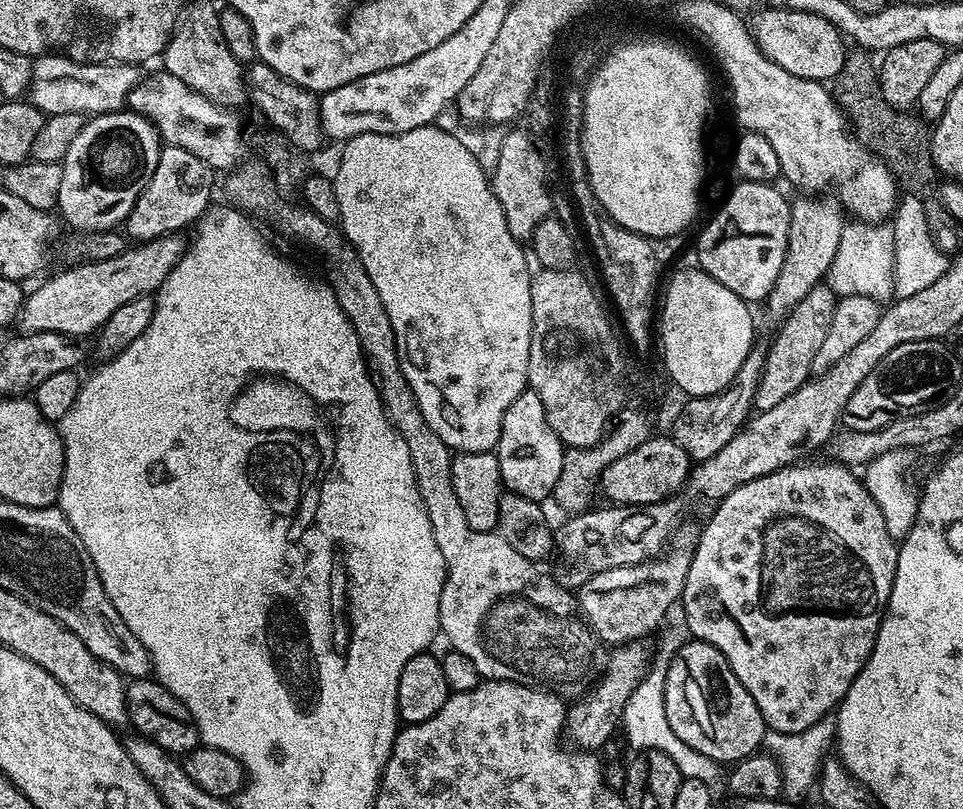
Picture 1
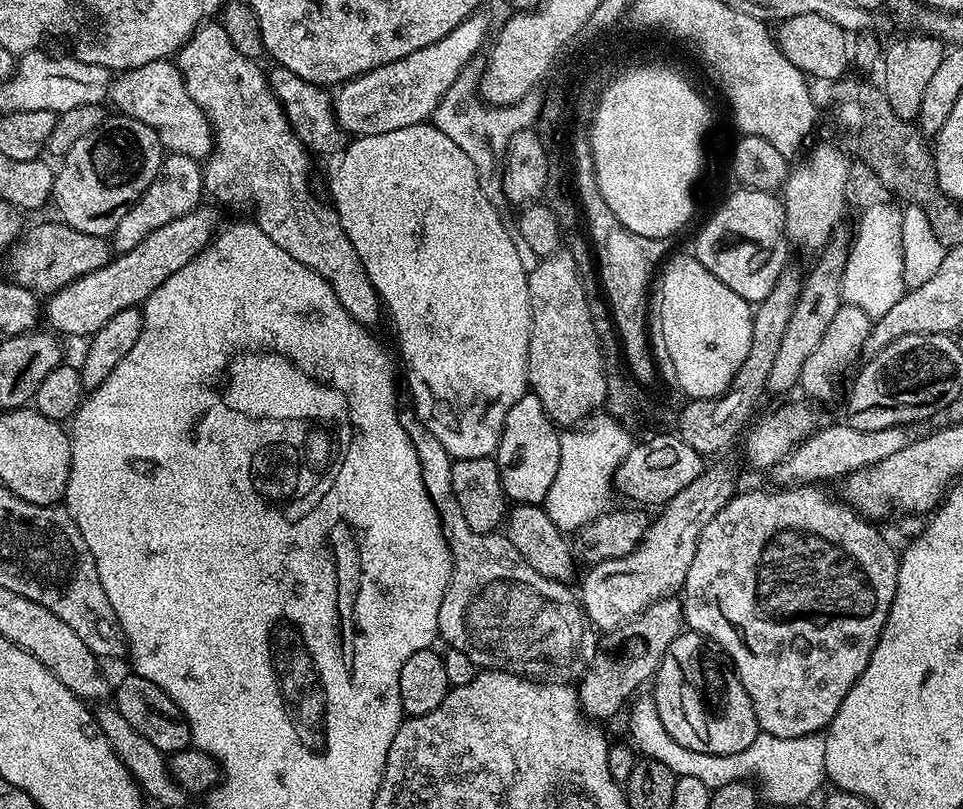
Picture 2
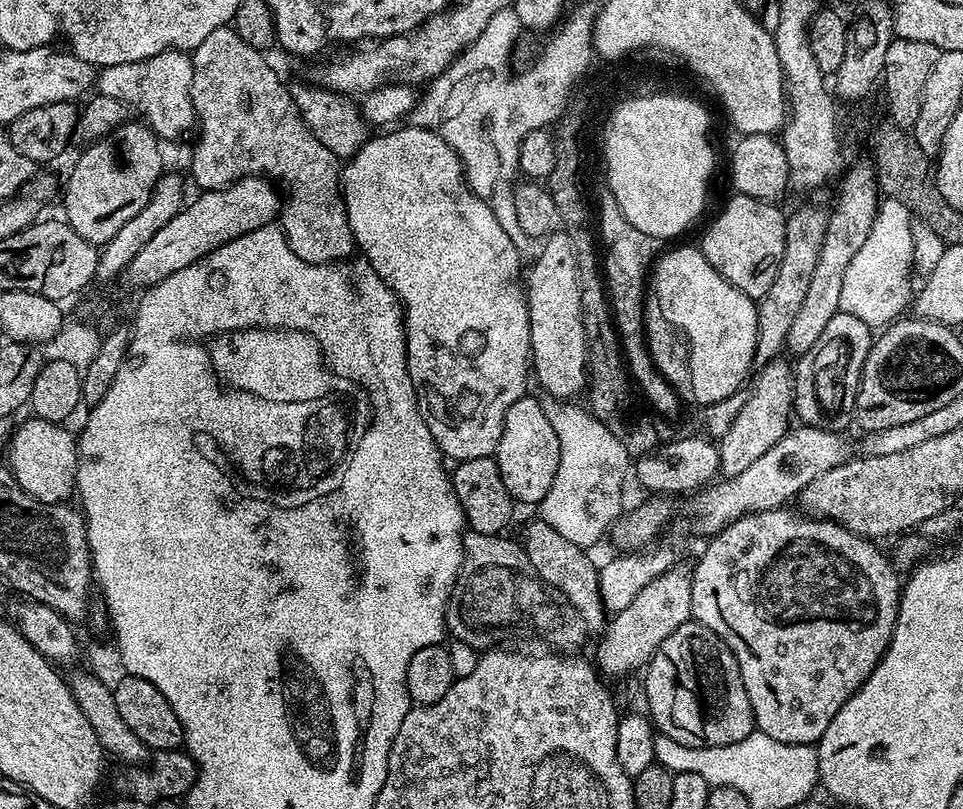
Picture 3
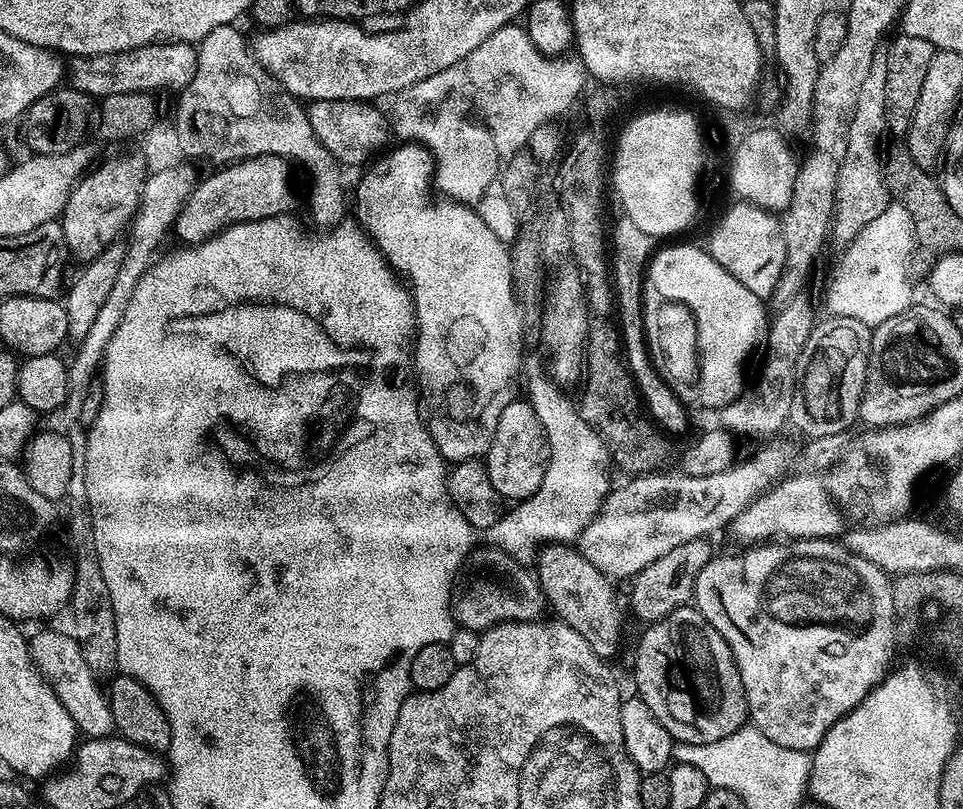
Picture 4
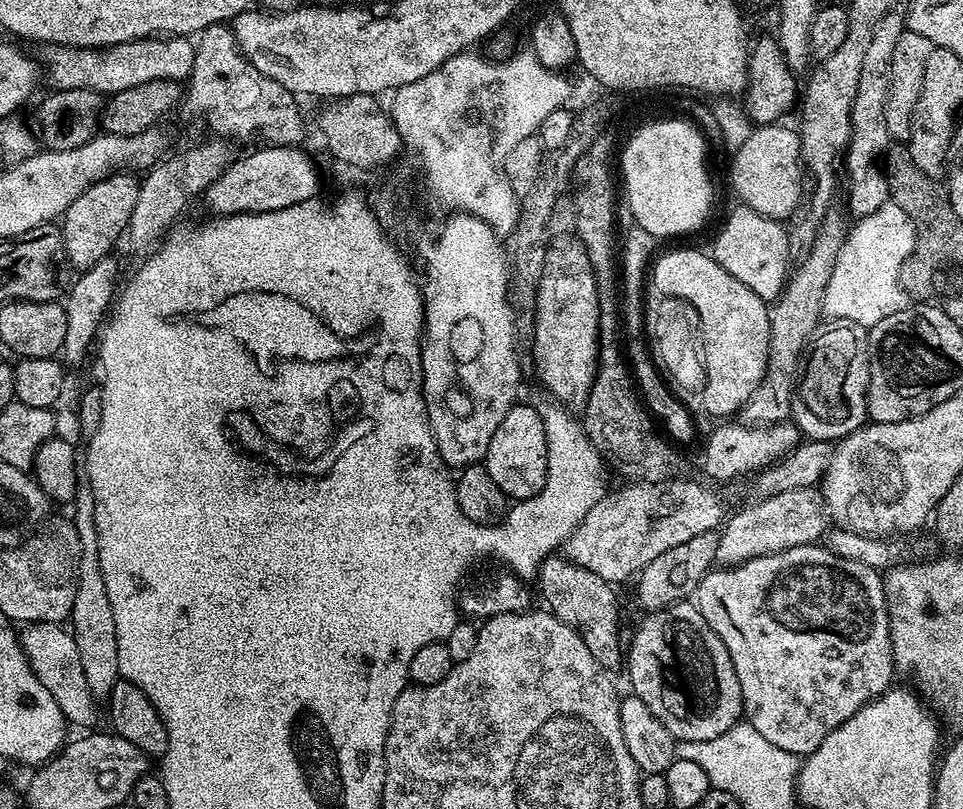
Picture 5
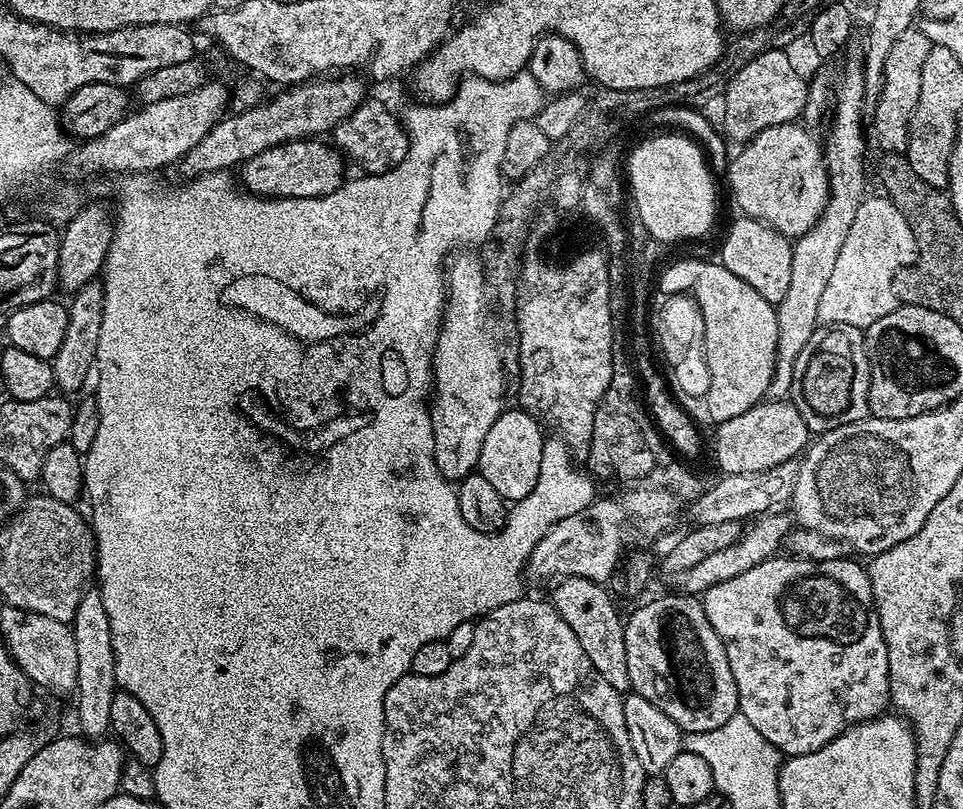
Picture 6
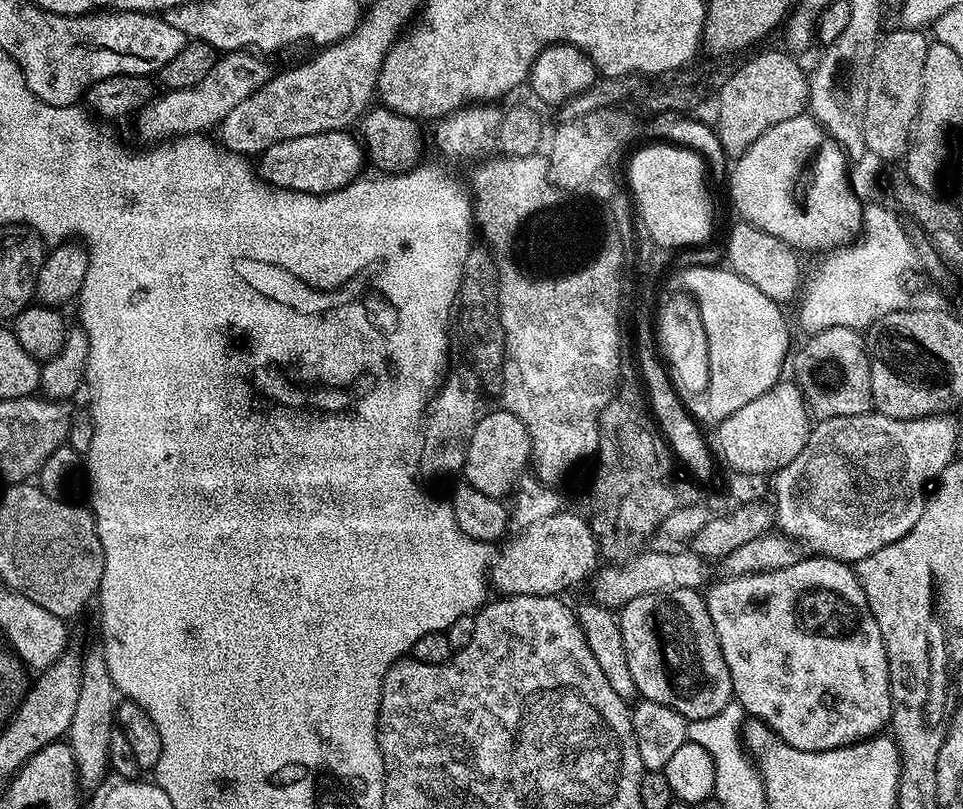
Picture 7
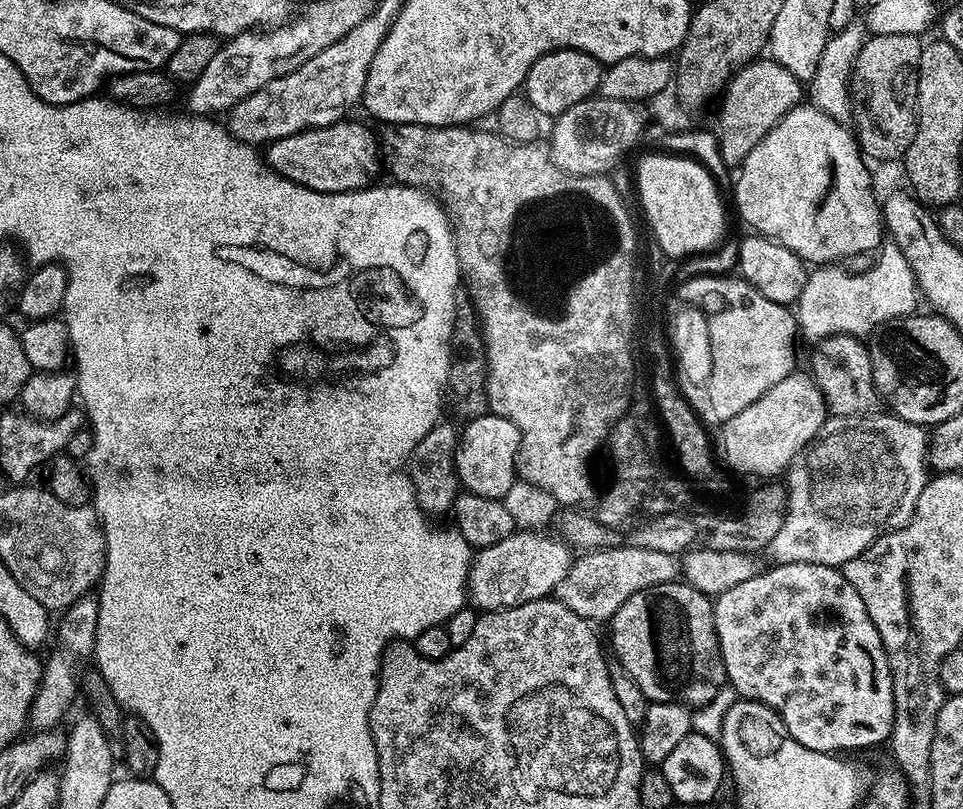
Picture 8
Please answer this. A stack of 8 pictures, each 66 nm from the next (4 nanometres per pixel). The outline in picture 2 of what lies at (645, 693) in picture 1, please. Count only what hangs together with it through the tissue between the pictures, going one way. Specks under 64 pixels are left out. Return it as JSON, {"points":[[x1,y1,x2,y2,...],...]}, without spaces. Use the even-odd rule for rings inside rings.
{"points":[[641,695,631,705,631,708,633,707,632,717,629,718,628,724,632,727,633,741,631,740,631,743,640,752,641,750,644,751,641,753,647,759,662,762,662,766,666,766,676,777,697,776,702,778,702,782,706,782,709,786,719,786,728,784,731,780,748,778,748,768,752,768,752,752,742,750,738,754,730,754,729,756,711,756,710,754,695,752,678,742,674,742,674,738,670,738,670,734,666,734,666,726,662,726,662,722,658,718,655,699,651,695,643,696]]}

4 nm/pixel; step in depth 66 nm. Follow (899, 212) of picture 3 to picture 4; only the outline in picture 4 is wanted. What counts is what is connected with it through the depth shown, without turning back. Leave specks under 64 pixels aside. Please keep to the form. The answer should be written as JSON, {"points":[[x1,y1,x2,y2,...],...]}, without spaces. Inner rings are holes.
{"points":[[890,202,854,242,843,249,840,265,832,276,832,285,828,288,828,312,833,316,858,318,858,322,875,326,886,322,886,318,894,318,894,314,902,314,913,307,912,280,908,277,908,267,912,264,912,244,916,240,914,222,910,218,910,210,906,206]]}

